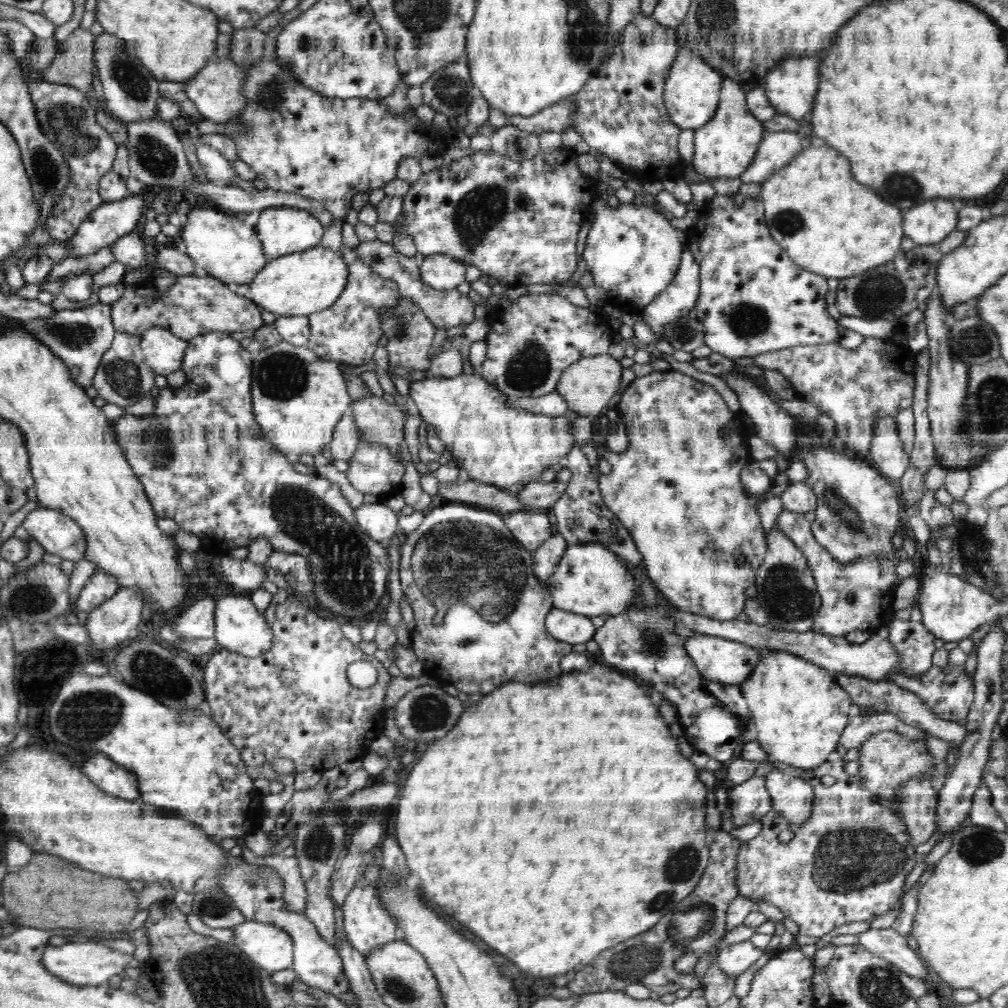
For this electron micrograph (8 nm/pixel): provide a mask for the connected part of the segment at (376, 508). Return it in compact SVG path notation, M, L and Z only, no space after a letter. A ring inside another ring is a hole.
M384 502L362 503L361 506L353 509L353 513L360 528L379 543L385 544L400 531L397 512Z

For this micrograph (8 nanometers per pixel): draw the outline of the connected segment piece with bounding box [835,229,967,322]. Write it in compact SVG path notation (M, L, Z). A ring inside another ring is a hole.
M953 230L938 244L915 245L908 251L902 251L894 260L890 260L890 264L882 264L882 268L870 268L868 272L839 279L836 308L846 316L901 322L903 316L917 309L933 294L933 288L937 286L936 265L945 254L960 247L966 235L967 231Z

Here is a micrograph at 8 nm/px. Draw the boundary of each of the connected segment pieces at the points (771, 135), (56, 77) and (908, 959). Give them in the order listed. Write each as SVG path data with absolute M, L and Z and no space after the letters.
M796 131L766 132L752 164L739 176L741 182L762 185L804 149L804 141Z
M74 29L58 43L58 52L53 62L37 74L37 79L52 84L70 85L86 94L90 87L93 89L94 42L95 37L90 29Z
M892 927L868 929L857 933L858 945L878 954L882 959L894 964L906 974L927 983L927 970L920 957L907 944L907 939Z

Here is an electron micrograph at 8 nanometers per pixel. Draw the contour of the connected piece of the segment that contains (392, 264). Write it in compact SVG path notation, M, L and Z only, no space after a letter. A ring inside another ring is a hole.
M379 239L360 241L353 251L362 259L366 266L369 266L382 278L396 282L399 294L412 299L420 307L420 310L424 312L424 315L428 317L428 320L436 325L437 330L440 328L448 330L451 327L462 326L462 324L467 327L474 320L475 304L468 295L461 294L457 288L436 290L424 283L420 272L420 256L408 257L404 253L400 254L392 243L382 242Z

